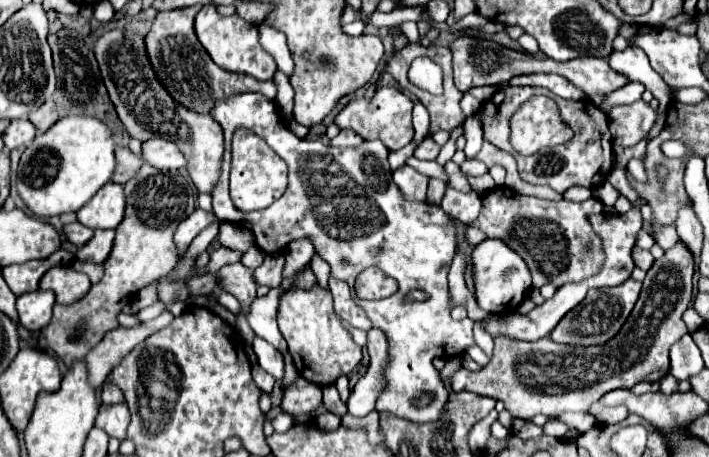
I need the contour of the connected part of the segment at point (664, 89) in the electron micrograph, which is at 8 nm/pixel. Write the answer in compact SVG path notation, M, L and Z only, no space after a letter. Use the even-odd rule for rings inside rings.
M626 47L624 51L614 51L610 57L608 57L608 65L622 73L624 77L628 77L630 81L638 81L642 83L646 89L652 91L652 95L660 101L660 109L662 109L662 115L658 117L654 129L650 131L650 135L644 137L644 141L650 141L654 137L660 135L662 127L664 127L664 109L666 105L670 103L670 87L664 83L664 79L650 67L648 63L648 57L646 53L640 49L640 47Z

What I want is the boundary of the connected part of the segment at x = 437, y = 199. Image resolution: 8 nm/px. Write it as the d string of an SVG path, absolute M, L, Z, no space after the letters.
M431 178L427 190L426 202L434 205L440 205L446 186L447 185L444 182Z

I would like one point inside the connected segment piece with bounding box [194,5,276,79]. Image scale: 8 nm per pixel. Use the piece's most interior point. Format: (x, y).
(233, 44)

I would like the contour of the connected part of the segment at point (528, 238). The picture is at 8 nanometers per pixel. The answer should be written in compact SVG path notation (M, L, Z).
M496 187L488 191L482 199L482 211L472 227L482 229L488 237L502 239L508 247L518 251L528 263L532 273L532 285L540 289L546 283L562 287L568 281L582 281L594 275L602 261L602 243L592 231L590 215L600 213L602 203L598 199L588 199L582 203L574 201L544 201L538 197L520 195L508 187Z

